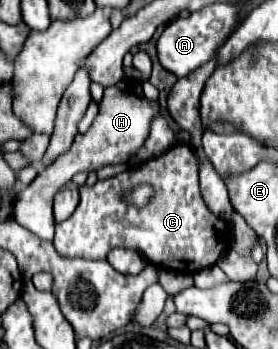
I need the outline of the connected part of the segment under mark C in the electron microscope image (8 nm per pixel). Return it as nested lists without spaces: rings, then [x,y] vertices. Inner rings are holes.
[[[175,144],[175,146],[171,146],[171,150],[163,152],[159,158],[151,158],[151,160],[143,162],[141,166],[137,166],[137,168],[133,168],[133,170],[125,170],[125,172],[121,172],[121,174],[117,174],[117,176],[111,176],[111,178],[105,178],[105,180],[97,180],[93,186],[83,184],[83,186],[79,188],[81,200],[79,200],[77,210],[71,214],[71,218],[67,218],[65,222],[57,224],[57,228],[55,228],[55,240],[53,240],[55,250],[57,250],[61,256],[65,256],[65,258],[105,260],[105,258],[107,258],[107,252],[113,250],[113,248],[131,248],[131,250],[141,252],[141,254],[143,254],[149,262],[153,262],[155,266],[165,266],[165,268],[169,268],[169,270],[181,270],[183,274],[195,274],[195,272],[199,272],[199,270],[203,270],[203,268],[213,266],[213,264],[227,252],[227,248],[231,246],[231,232],[229,232],[227,222],[225,222],[223,218],[215,216],[215,214],[207,208],[207,204],[203,202],[203,196],[201,196],[201,190],[199,190],[199,164],[201,164],[201,160],[199,160],[199,156],[195,154],[195,150],[193,150],[189,144]],[[143,184],[147,184],[147,186],[153,188],[153,204],[145,204],[145,206],[141,206],[141,208],[137,208],[137,206],[133,206],[133,204],[127,204],[127,202],[123,200],[123,194],[133,192],[135,188],[139,188],[139,186],[143,186]]]

